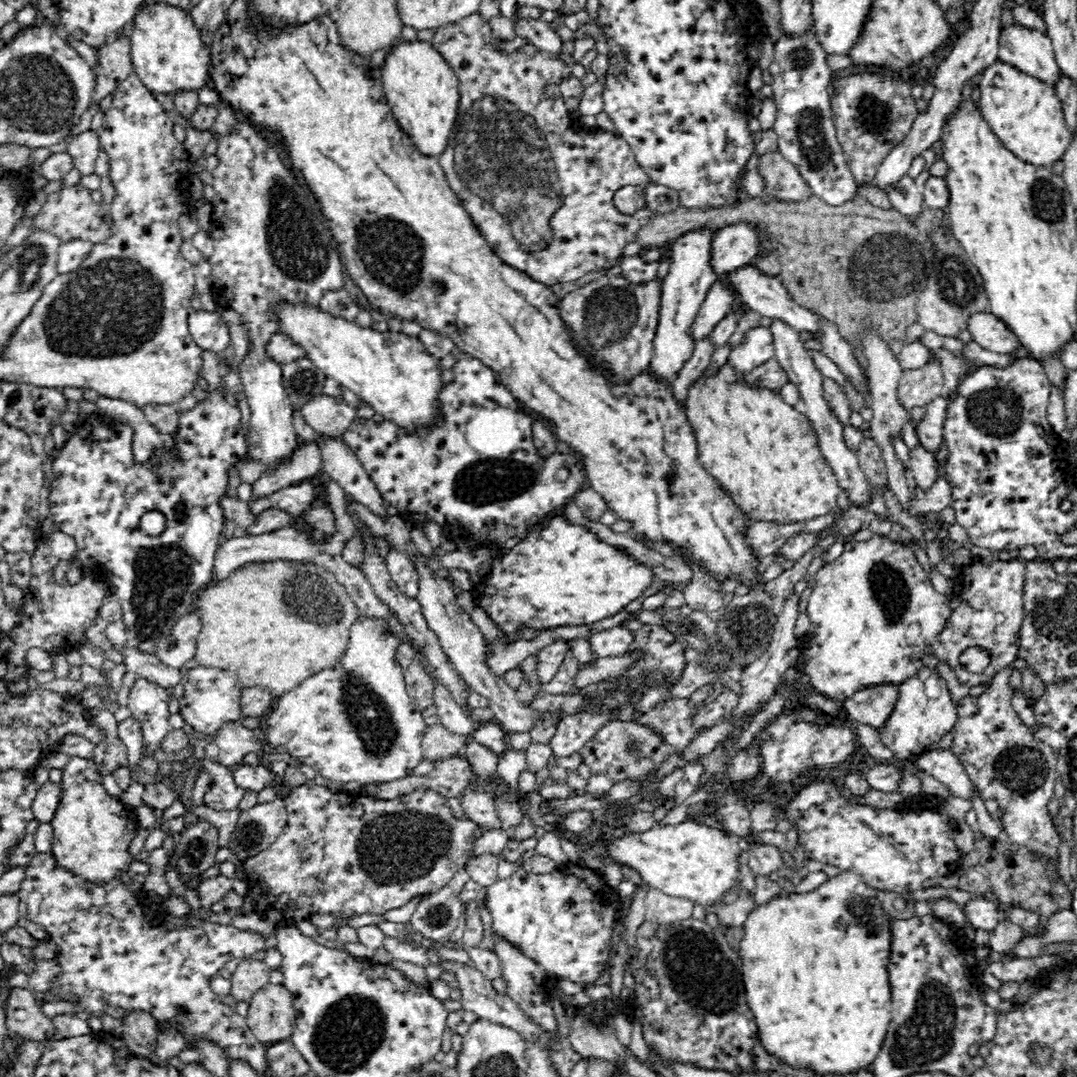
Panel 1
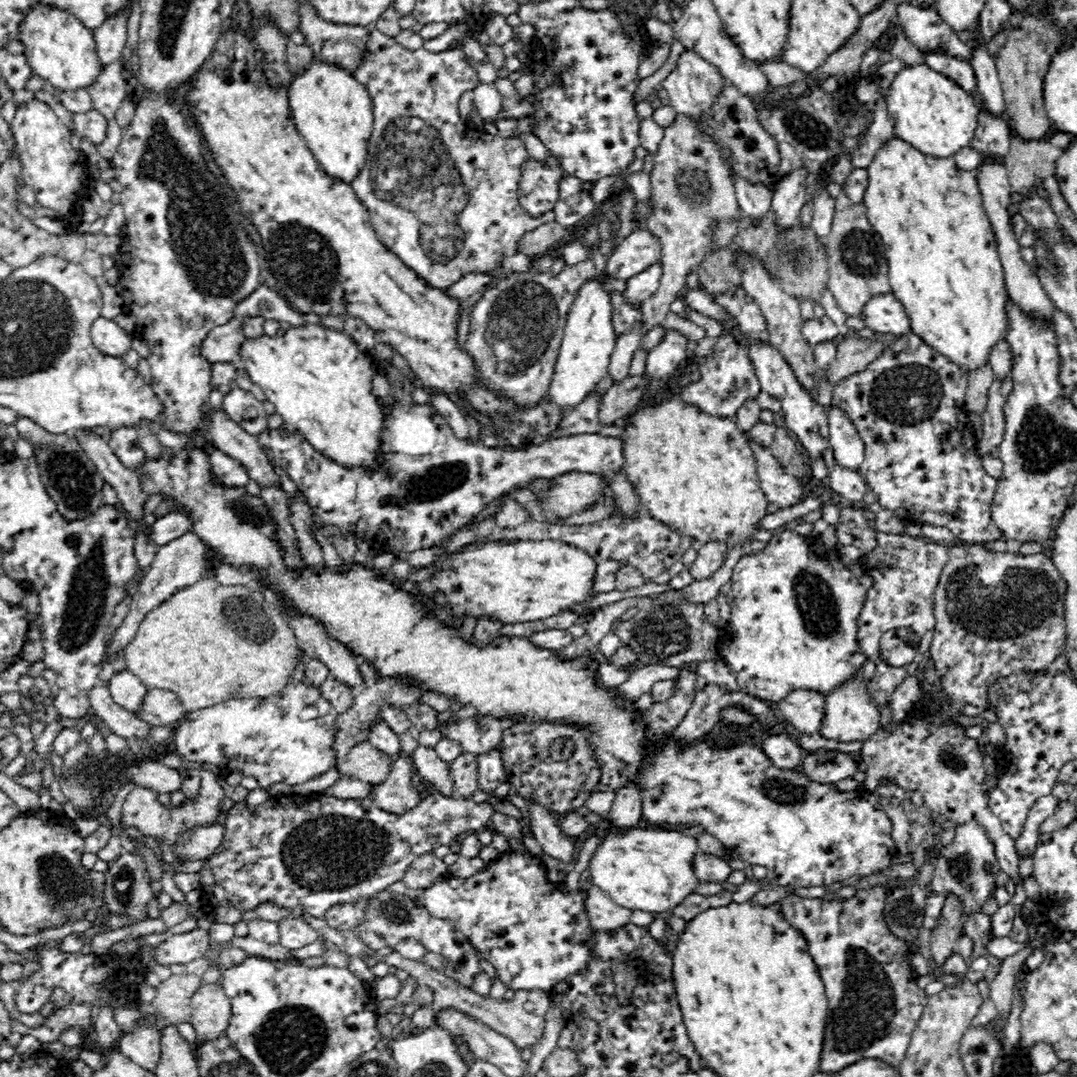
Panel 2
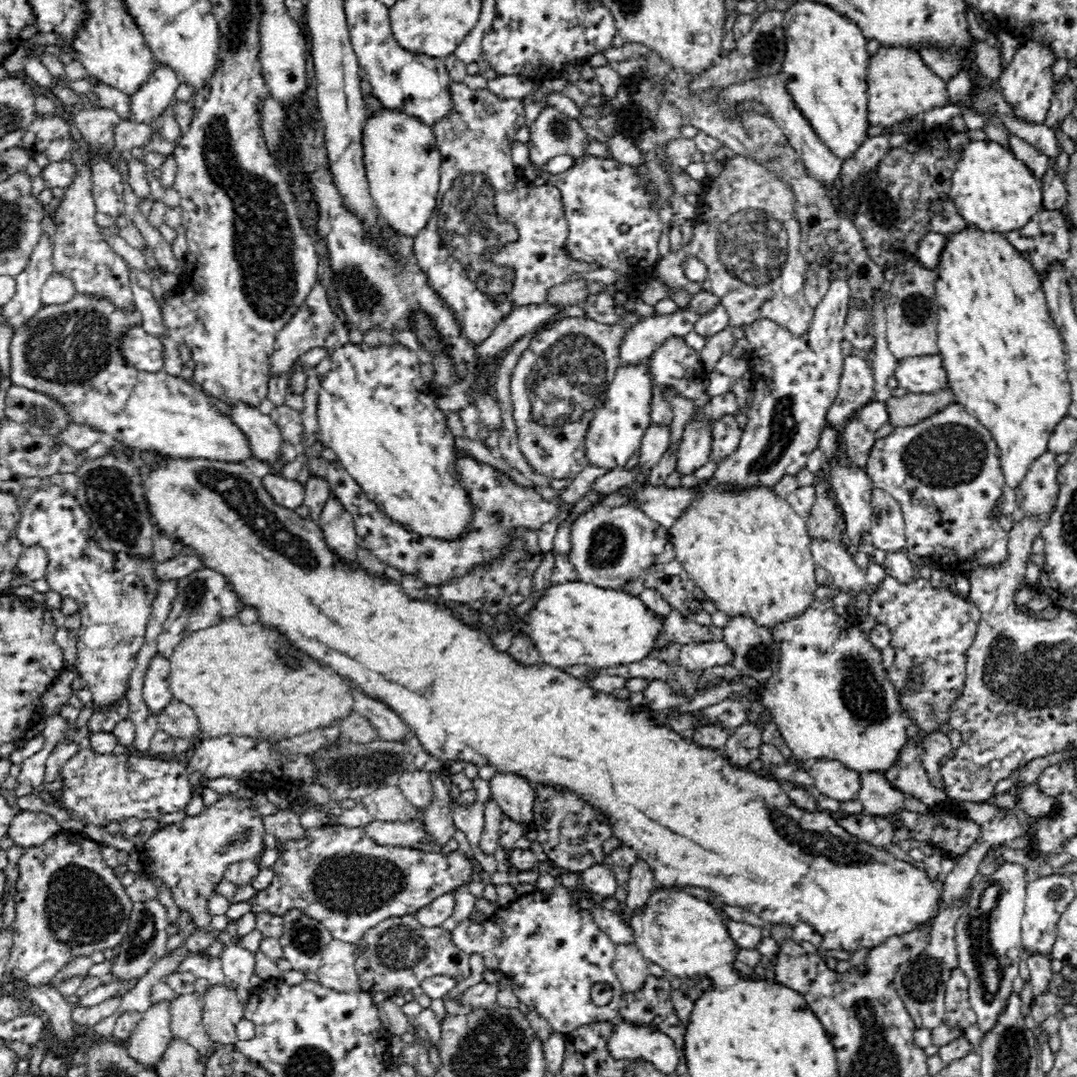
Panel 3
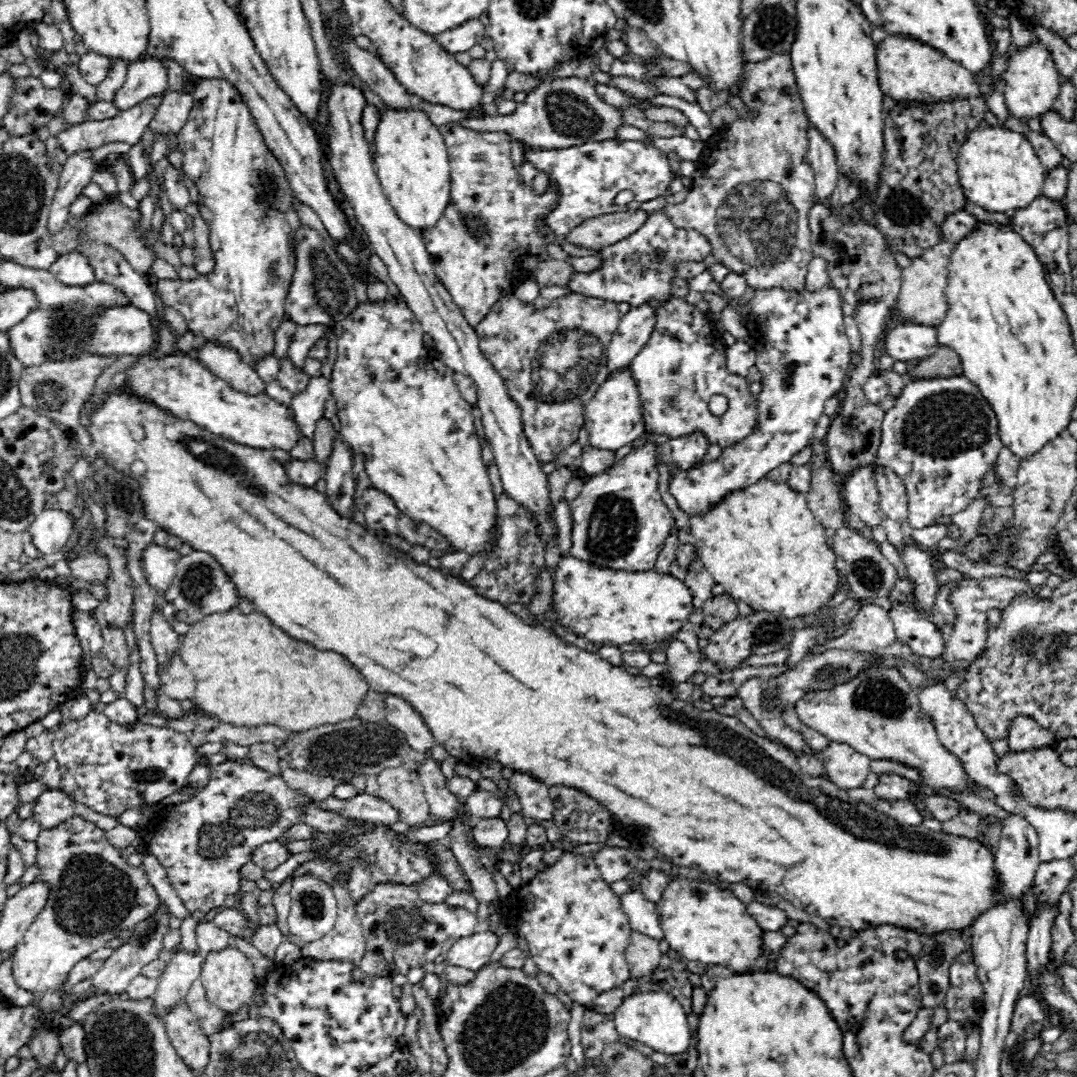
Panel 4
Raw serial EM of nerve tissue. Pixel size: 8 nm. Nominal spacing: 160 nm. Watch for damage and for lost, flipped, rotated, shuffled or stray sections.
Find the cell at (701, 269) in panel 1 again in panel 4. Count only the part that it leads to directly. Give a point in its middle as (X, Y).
(614, 417)

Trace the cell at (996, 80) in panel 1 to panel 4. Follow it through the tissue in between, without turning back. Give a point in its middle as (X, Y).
(999, 168)

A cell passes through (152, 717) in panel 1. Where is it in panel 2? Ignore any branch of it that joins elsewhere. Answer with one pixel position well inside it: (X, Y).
(78, 589)

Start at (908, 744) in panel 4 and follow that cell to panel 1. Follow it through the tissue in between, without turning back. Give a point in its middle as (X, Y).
(873, 615)

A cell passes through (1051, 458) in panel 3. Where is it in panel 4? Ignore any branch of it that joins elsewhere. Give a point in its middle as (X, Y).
(1045, 481)

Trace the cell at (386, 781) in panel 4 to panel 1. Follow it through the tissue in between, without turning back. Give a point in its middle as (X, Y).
(440, 743)

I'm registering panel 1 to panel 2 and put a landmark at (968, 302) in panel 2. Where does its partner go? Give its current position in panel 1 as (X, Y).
(1053, 316)

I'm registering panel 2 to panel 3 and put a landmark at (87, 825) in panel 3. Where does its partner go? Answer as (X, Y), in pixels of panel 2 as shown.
(62, 809)

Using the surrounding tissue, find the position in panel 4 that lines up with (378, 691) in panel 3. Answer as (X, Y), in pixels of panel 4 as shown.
(388, 668)

